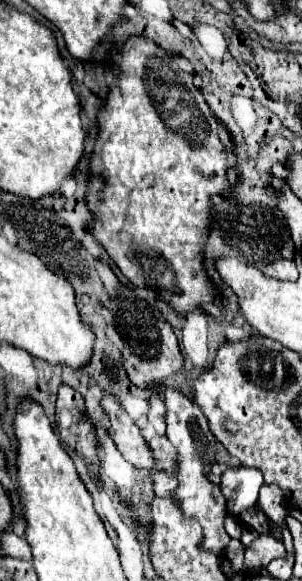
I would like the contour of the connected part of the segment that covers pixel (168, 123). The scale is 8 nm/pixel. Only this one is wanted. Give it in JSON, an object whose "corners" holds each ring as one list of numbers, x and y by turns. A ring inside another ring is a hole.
{"corners":[[132,38,126,42,124,46,124,54,122,54,122,62,128,62,126,68,122,68,124,72,120,74,120,80,118,80,118,86,112,86,110,90,110,96,104,104,104,108,100,110,98,114,98,122,100,122,100,138,94,146,94,152,92,152,92,162,90,162,90,174,92,174,92,186,90,186,90,192,86,196,88,200,88,208,90,212,96,214,96,220,92,224,92,234,96,236,96,240,106,248,106,252,110,254,110,258,118,264,118,268,122,270,122,274,134,284,140,288,146,288,146,290,152,290,156,292,156,296,160,300,164,300,168,306,172,306,172,310,180,316,186,316,190,312,194,312,196,308,202,310,202,304,212,304,218,296,216,288,212,286,208,274,206,274,206,268,204,268,204,246,206,246,206,240,210,236,210,228,212,228,212,198,214,194,222,194,222,192,230,192,232,188,232,182,228,178,228,156,226,156,226,146,222,144,220,136,218,136,218,120,216,116,210,112,200,88,194,84,194,76,180,70,176,60,172,58,170,52,162,50,160,46,156,46,154,42,146,40,146,38],[98,176,104,178,106,186,104,188,98,188]]}

